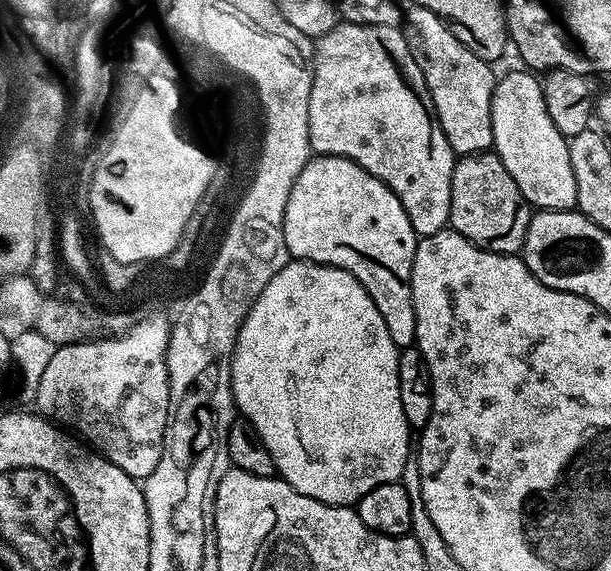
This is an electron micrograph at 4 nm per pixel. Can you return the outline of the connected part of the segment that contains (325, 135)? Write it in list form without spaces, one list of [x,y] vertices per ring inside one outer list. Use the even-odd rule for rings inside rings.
[[[336,23],[332,27],[332,31],[328,31],[323,37],[317,38],[313,42],[314,58],[308,61],[310,90],[308,90],[304,98],[304,134],[306,136],[306,143],[315,154],[323,157],[343,157],[348,161],[354,161],[359,168],[366,173],[372,174],[376,180],[382,182],[398,198],[399,204],[402,205],[402,210],[410,218],[410,225],[414,228],[414,232],[419,238],[436,235],[436,231],[447,228],[450,218],[448,181],[444,176],[444,169],[438,166],[438,161],[434,158],[436,133],[432,128],[430,114],[427,113],[425,107],[422,105],[422,100],[414,94],[414,90],[406,82],[406,78],[403,77],[402,72],[398,70],[398,65],[394,62],[393,55],[390,54],[389,44],[378,33],[381,32],[372,25]]]

